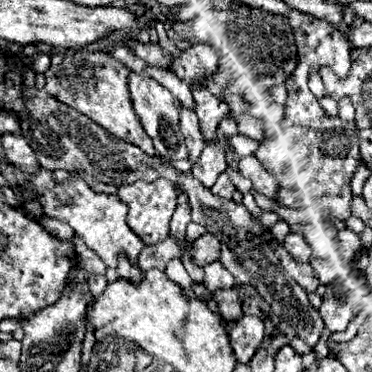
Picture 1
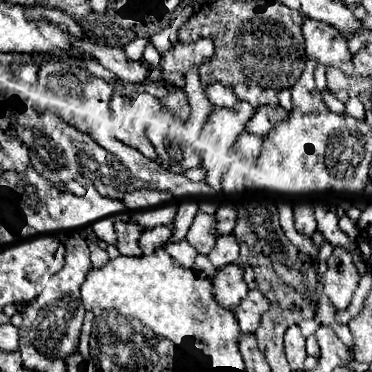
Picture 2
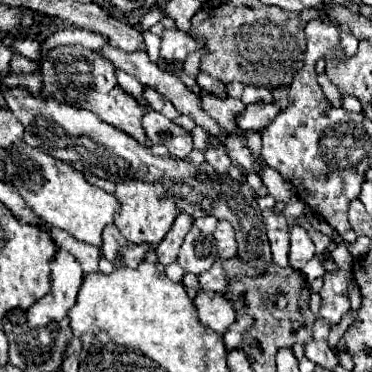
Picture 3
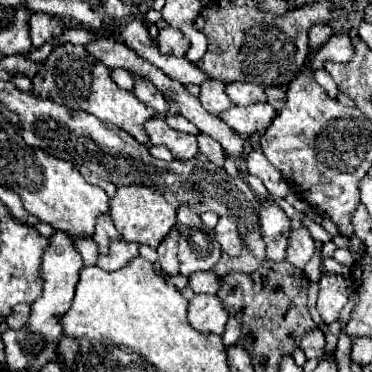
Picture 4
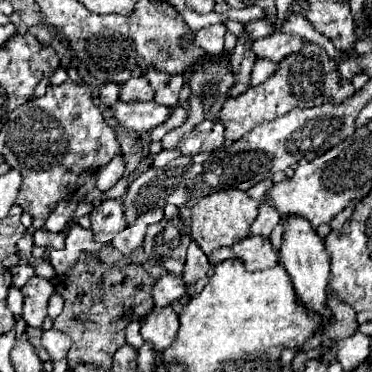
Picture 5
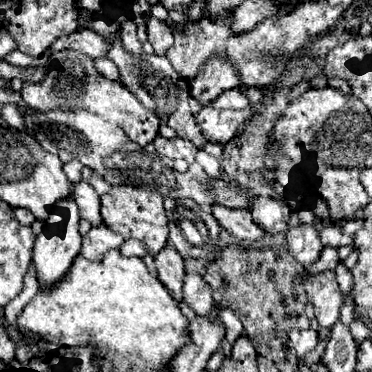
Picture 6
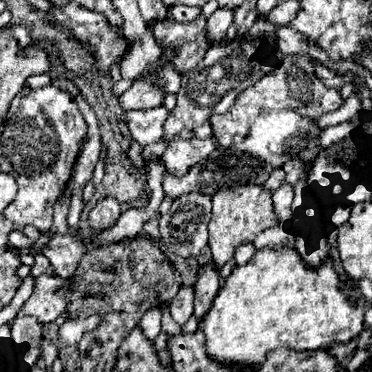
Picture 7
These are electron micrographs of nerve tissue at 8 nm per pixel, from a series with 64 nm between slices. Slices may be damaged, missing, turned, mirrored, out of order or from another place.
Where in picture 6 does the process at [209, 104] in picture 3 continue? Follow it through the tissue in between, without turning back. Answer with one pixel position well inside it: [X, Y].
[217, 76]

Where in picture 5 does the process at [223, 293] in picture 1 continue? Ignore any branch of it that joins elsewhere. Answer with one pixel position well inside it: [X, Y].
[160, 326]

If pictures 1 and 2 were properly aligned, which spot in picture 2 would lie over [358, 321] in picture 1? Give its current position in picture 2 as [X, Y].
[362, 297]

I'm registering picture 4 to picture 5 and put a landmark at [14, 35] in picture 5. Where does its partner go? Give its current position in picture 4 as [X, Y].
[365, 38]

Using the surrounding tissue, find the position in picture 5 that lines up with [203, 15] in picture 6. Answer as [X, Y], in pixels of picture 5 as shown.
[172, 7]

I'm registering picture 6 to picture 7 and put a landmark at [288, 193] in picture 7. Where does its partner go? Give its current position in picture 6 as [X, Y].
[82, 192]

